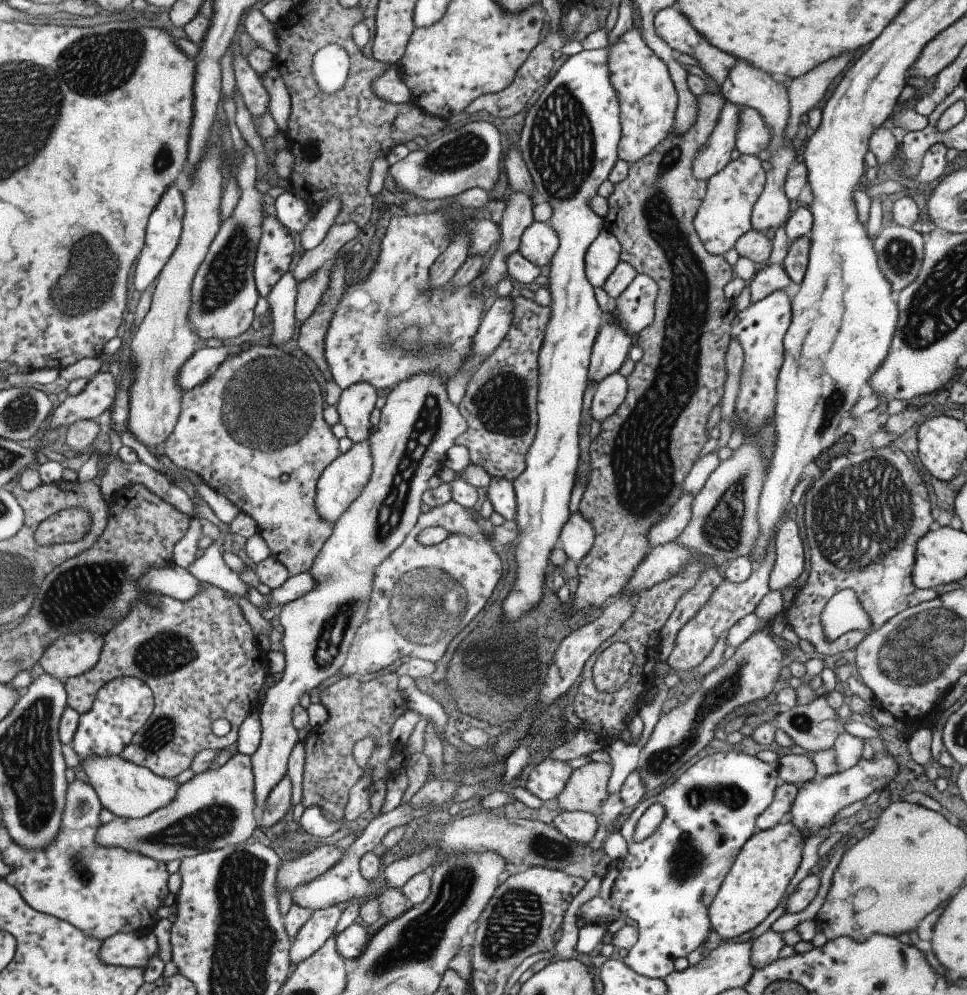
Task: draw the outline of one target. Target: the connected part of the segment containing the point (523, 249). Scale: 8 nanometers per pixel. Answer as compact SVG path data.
M534 221L522 234L519 251L526 259L544 268L550 264L559 246L560 238L554 228L549 223Z

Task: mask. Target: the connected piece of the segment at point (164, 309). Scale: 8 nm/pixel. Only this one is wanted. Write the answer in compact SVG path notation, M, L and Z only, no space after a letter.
M219 145L213 148L209 146L197 166L190 187L183 194L185 213L178 246L159 274L150 309L131 342L130 363L135 368L135 379L129 394L127 430L152 451L174 430L184 394L177 384L177 374L180 367L201 347L189 323L191 284L223 222L220 207L224 192L222 166L226 157Z

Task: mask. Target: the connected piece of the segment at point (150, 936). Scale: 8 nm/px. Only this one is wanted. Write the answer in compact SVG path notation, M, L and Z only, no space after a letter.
M152 931L145 935L145 938L139 937L135 933L116 933L101 942L99 948L99 959L107 965L122 965L125 967L142 967L146 969L150 956L158 956L158 944Z

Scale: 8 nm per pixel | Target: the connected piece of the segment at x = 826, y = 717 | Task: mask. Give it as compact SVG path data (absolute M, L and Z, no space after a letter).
M826 695L808 706L785 708L774 721L776 728L811 754L833 748L836 738L845 733L844 723L845 720L838 718Z

